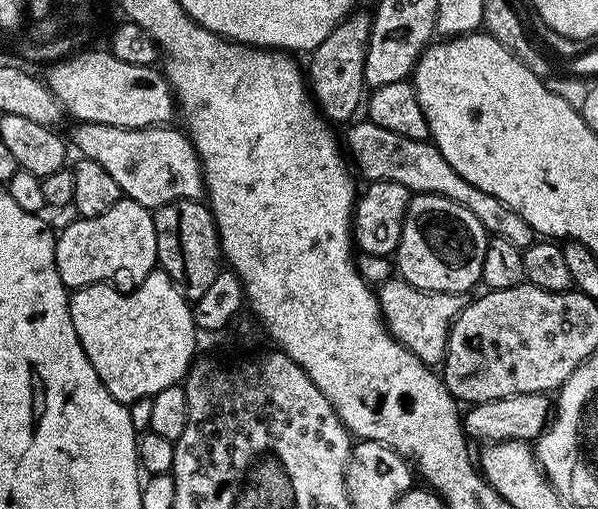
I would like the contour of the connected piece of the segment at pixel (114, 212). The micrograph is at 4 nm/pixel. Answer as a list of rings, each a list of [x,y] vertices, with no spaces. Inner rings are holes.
[[[122,197],[118,203],[111,205],[111,209],[107,209],[107,213],[99,213],[99,217],[77,217],[74,220],[56,236],[55,265],[66,288],[76,289],[89,287],[92,283],[103,283],[118,289],[132,289],[138,287],[158,266],[153,211],[139,205],[134,199]]]

